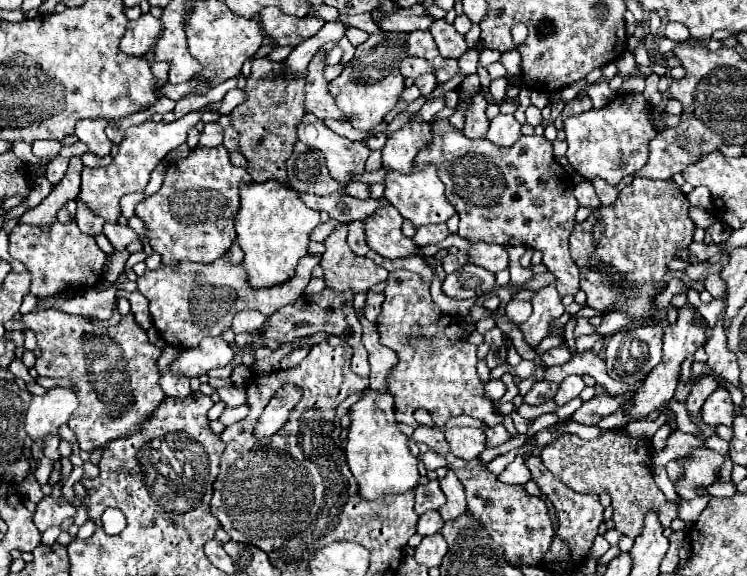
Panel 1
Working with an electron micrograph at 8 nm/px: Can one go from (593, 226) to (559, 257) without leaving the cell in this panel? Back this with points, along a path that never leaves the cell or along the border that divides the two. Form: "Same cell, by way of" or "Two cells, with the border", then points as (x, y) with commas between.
Two cells, with the border (575, 224), (569, 238), (569, 252), (580, 270), (579, 289)

